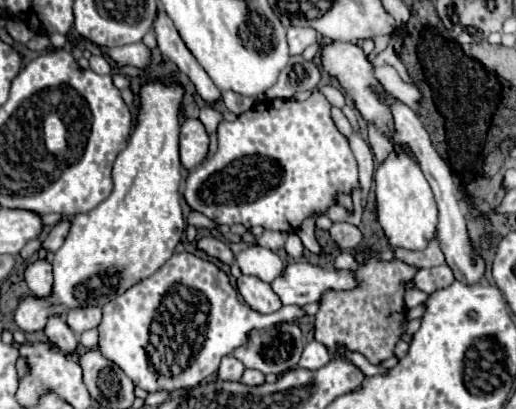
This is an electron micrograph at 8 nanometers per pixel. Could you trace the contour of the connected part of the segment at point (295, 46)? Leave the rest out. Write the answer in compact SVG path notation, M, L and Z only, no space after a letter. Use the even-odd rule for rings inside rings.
M289 27L287 43L291 55L301 55L309 45L317 43L317 31L313 31L311 27Z

